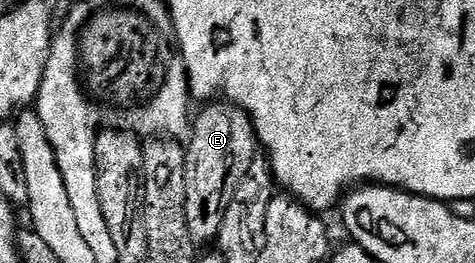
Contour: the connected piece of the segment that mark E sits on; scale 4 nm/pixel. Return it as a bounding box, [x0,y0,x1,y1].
[184,102,258,246]

